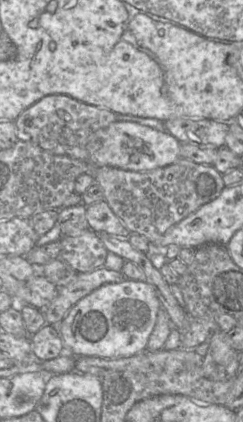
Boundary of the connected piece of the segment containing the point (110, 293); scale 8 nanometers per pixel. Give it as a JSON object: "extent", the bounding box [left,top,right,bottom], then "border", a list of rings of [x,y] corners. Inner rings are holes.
{"extent":[60,281,160,359],"border":[[[146,281],[104,284],[79,300],[60,322],[65,353],[107,359],[133,356],[147,348],[160,309],[157,294]]]}

